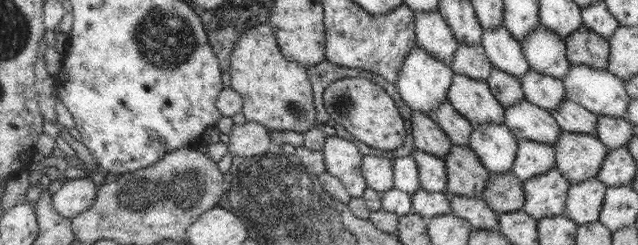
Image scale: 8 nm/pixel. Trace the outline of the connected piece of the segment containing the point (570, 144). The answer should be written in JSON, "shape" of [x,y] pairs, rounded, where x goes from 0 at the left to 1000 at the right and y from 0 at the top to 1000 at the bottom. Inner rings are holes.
{"shape":[[[881,531],[867,596],[871,608],[871,682],[892,735],[893,751],[936,722],[955,612],[934,555],[917,543],[889,543]]]}

